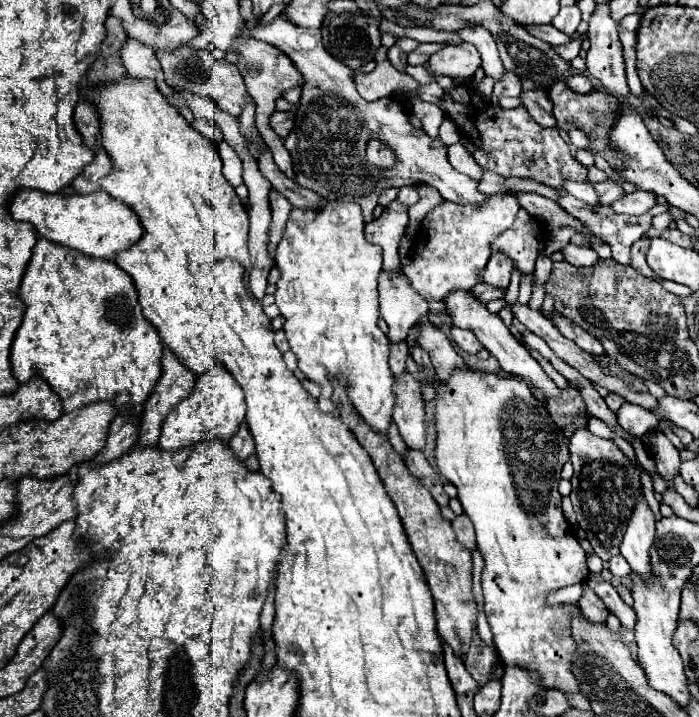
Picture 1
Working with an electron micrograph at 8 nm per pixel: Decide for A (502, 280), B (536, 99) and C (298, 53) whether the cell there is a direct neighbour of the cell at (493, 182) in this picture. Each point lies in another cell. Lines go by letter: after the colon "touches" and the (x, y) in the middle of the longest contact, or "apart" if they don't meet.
A: apart
B: apart
C: touches (481, 191)

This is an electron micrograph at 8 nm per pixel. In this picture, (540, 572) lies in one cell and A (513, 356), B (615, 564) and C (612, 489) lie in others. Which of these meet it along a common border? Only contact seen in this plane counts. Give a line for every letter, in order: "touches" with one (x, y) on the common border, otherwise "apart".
A: touches (520, 379)
B: apart
C: touches (568, 451)

